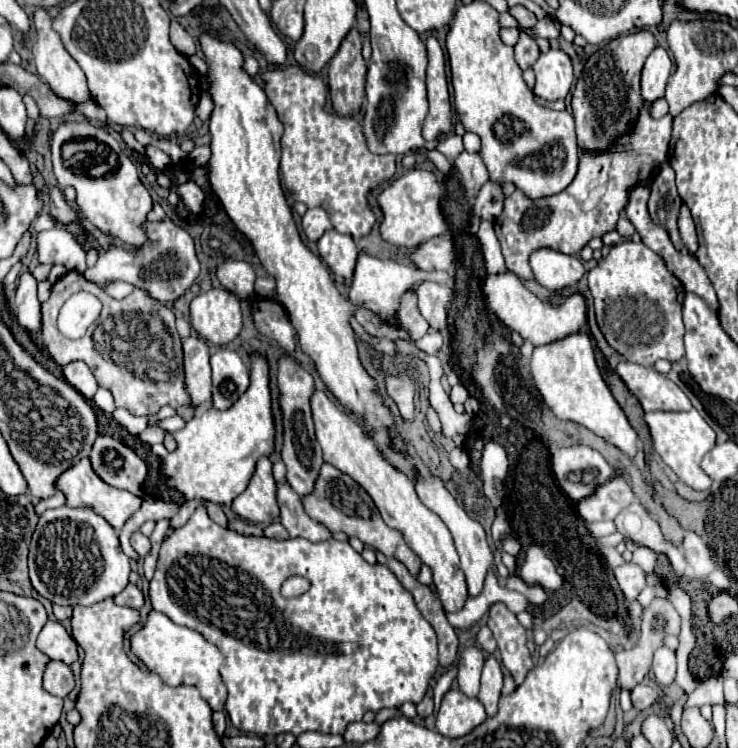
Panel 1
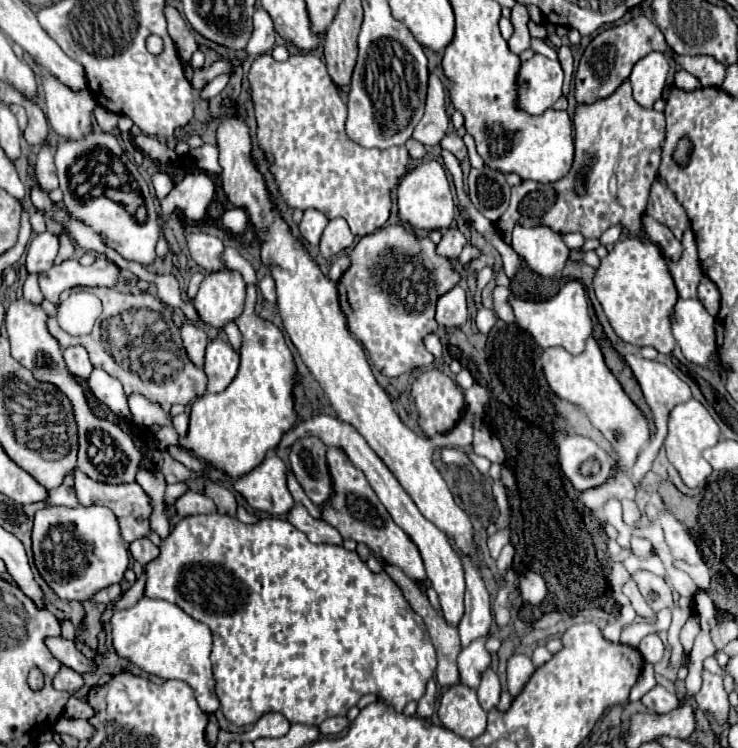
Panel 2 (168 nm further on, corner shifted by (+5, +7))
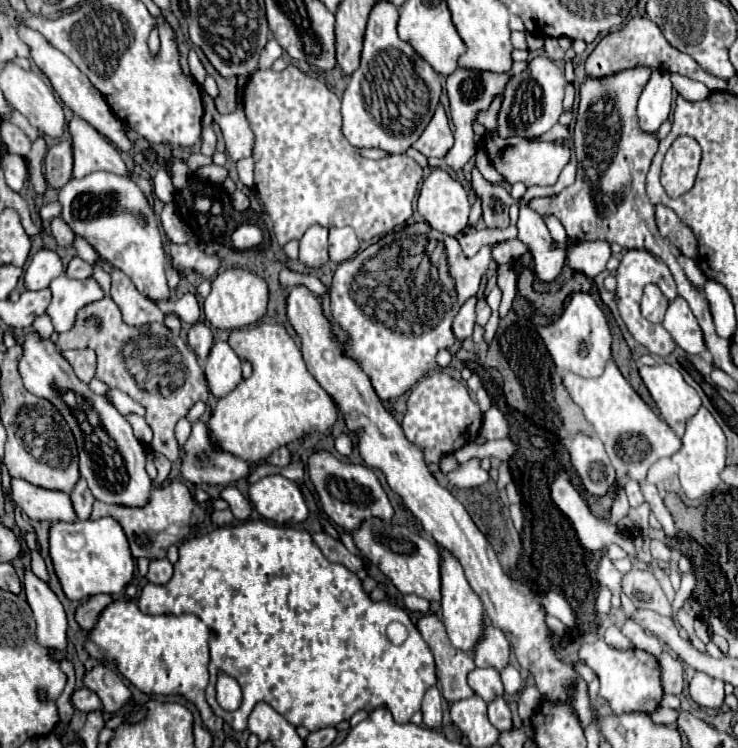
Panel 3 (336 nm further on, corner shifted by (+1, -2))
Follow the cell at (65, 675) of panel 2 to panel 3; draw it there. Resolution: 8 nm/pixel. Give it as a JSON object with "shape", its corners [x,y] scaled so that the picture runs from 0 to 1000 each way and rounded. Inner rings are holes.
{"shape":[[[107,921],[99,926],[96,932],[99,943],[107,948],[107,951],[115,951],[115,953],[123,953],[123,951],[140,951],[140,940],[137,934],[123,924],[123,921]]]}

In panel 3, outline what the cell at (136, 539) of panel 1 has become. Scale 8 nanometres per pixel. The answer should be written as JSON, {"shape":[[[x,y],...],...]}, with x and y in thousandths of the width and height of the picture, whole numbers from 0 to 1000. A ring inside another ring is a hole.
{"shape":[[[221,747],[221,750],[207,750],[202,755],[202,766],[199,766],[199,777],[210,779],[210,782],[224,782],[229,774],[234,771],[234,755]]]}

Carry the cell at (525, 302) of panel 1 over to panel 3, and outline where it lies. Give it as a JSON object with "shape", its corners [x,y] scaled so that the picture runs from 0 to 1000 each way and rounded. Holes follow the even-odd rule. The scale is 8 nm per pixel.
{"shape":[[[779,392],[763,421],[741,437],[730,440],[755,493],[760,499],[779,499],[785,504],[812,504],[820,485],[828,483],[828,440],[814,410],[798,392]]]}

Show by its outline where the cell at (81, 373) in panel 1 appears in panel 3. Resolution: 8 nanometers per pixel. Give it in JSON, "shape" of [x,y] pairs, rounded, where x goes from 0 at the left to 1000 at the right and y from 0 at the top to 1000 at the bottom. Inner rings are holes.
{"shape":[[[104,467],[104,469],[85,469],[83,472],[93,488],[99,491],[102,501],[112,509],[121,512],[129,504],[129,491],[131,491],[131,477],[123,467]]]}

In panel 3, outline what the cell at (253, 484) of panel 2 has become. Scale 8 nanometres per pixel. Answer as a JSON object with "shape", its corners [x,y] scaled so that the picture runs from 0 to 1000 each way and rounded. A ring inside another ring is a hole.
{"shape":[[[362,635],[343,646],[337,667],[359,694],[378,702],[402,702],[419,689],[405,651],[381,635]]]}

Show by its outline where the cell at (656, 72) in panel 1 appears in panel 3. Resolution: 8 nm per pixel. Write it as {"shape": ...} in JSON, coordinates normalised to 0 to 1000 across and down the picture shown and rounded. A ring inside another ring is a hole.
{"shape":[[[898,92],[885,95],[882,108],[869,124],[863,154],[866,154],[866,172],[871,178],[890,178],[893,170],[907,159],[912,140],[912,116],[907,108],[907,98]]]}

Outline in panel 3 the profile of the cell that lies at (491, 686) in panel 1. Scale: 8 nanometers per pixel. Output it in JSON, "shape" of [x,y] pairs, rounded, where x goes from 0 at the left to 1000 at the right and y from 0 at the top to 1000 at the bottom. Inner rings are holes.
{"shape":[[[671,934],[668,940],[663,940],[663,964],[676,975],[676,977],[690,977],[695,972],[695,961],[692,961],[692,951],[690,943],[684,940],[684,934]]]}

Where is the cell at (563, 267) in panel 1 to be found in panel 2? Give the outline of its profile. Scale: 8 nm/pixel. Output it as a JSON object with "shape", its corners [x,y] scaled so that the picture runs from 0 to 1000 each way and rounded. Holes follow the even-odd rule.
{"shape":[[[698,302],[692,329],[714,356],[736,372],[757,366],[771,348],[771,332],[760,313],[747,310],[747,305]]]}

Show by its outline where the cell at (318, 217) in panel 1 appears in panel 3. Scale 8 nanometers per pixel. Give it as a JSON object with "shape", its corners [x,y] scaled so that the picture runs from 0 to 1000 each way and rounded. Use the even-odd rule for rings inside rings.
{"shape":[[[424,301],[405,322],[405,349],[421,360],[432,360],[446,352],[443,341],[443,306]]]}

